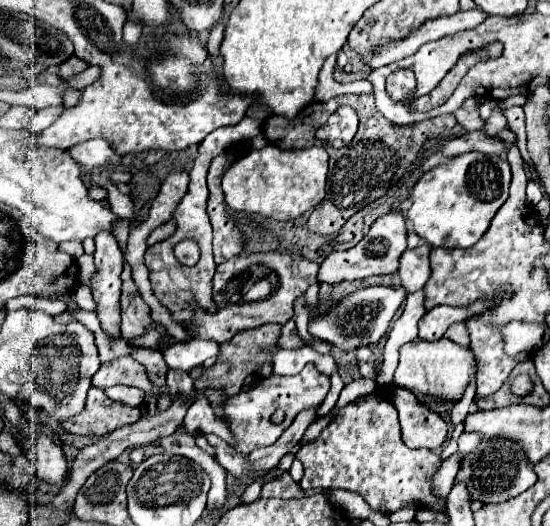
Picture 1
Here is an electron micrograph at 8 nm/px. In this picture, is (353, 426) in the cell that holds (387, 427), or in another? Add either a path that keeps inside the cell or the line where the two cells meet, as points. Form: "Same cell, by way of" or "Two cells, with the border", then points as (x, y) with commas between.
Same cell, by way of (371, 434)

